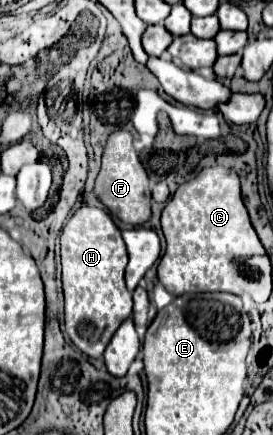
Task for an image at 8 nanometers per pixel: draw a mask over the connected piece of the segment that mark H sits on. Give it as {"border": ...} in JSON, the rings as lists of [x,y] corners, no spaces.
{"border":[[[83,205],[79,207],[67,225],[61,231],[61,265],[63,265],[63,295],[65,295],[65,331],[69,339],[89,357],[101,357],[107,343],[111,341],[117,327],[132,314],[132,292],[125,287],[125,265],[127,265],[127,249],[121,239],[121,231],[113,223],[111,215],[105,209]]]}

